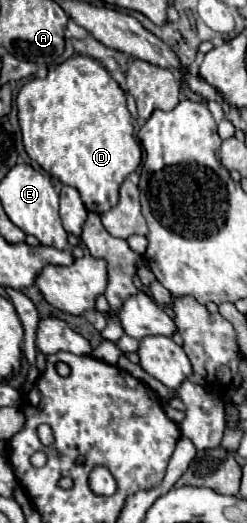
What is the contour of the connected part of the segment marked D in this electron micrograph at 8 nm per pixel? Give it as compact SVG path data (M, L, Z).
M74 54L66 62L58 64L56 70L48 72L46 78L34 78L26 82L16 96L16 106L26 154L50 176L58 178L62 184L74 186L90 212L108 212L118 202L120 184L138 168L142 158L142 150L134 140L132 116L126 108L124 92L110 72L94 58Z

